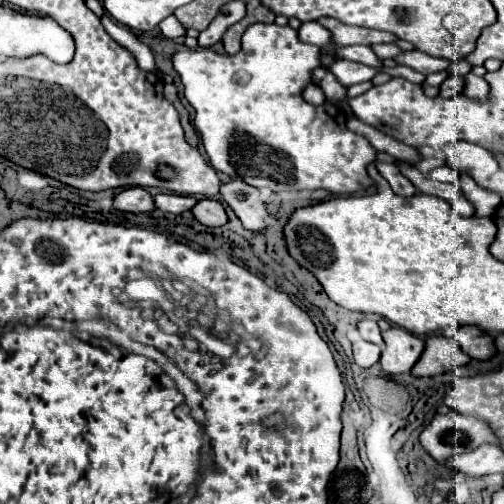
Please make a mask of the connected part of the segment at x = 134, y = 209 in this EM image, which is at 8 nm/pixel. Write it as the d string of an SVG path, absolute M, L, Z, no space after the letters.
M143 187L123 189L119 195L115 195L113 207L119 211L129 211L129 213L149 213L155 209L153 197Z

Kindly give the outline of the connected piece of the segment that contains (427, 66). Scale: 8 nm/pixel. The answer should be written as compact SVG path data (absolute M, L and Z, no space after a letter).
M403 51L397 59L395 59L399 65L407 65L423 75L429 75L429 73L437 73L437 71L447 71L451 61L445 61L445 59L435 59L435 57L429 57L427 53L423 51Z

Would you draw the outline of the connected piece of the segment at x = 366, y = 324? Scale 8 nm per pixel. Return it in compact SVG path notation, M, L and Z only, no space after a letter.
M363 319L359 321L359 333L365 341L371 341L375 345L381 345L383 347L383 337L381 337L381 331L379 331L379 325L373 321L373 319Z

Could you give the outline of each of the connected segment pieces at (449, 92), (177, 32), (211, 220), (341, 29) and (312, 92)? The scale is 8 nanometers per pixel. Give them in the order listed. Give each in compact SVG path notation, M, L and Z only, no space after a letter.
M450 75L447 77L447 81L443 81L443 85L441 85L441 97L455 97L455 95L463 93L464 86L464 77Z
M169 15L167 19L163 19L159 23L159 27L161 27L165 37L181 37L181 35L185 35L185 27L179 23L179 19L175 15Z
M201 199L195 209L191 209L191 213L195 215L195 219L207 227L221 227L227 223L227 215L225 209L219 201L213 199Z
M321 17L319 23L327 27L333 33L335 45L373 45L373 43L393 43L393 35L377 29L365 29L365 27L349 27L343 25L339 19Z
M310 83L303 91L303 99L313 105L321 105L325 103L326 96L319 86Z

